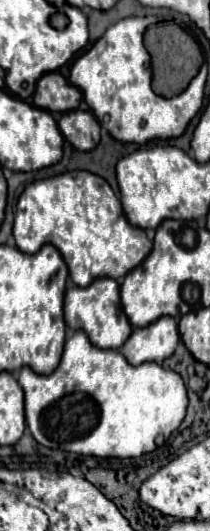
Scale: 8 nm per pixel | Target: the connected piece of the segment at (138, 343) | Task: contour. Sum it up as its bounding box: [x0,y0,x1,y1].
[120,317,178,365]

